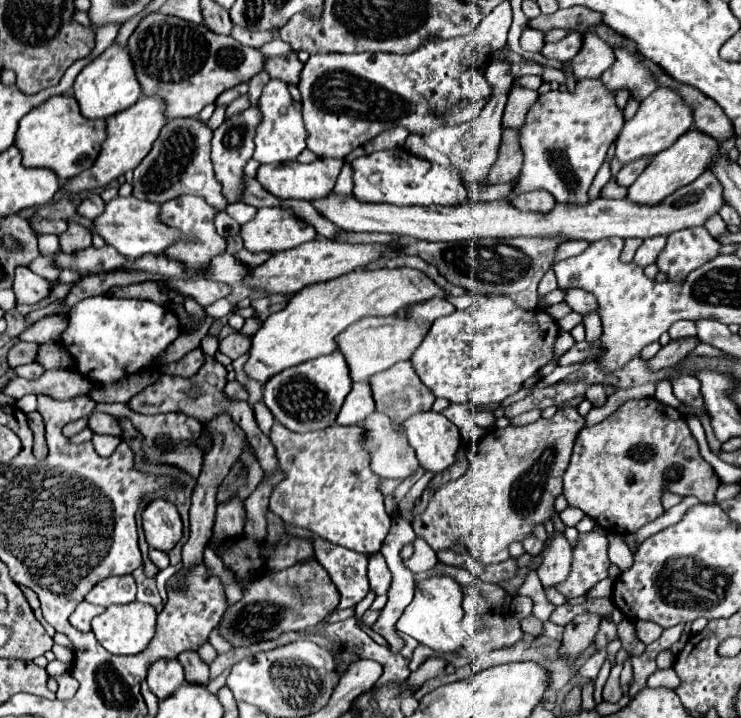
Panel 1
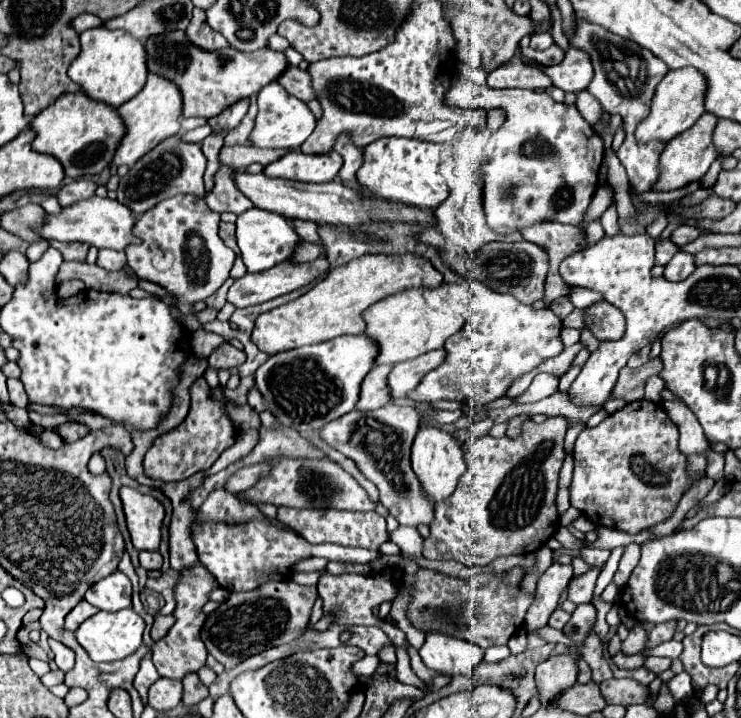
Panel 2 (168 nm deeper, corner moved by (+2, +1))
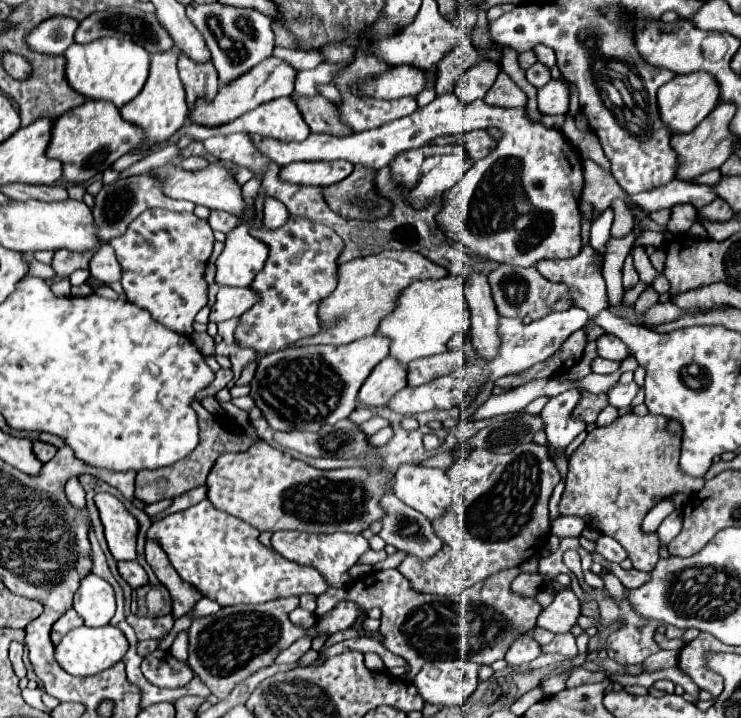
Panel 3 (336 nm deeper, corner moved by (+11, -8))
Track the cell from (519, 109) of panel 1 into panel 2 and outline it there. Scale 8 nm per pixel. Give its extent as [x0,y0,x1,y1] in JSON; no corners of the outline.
[487,109,505,131]

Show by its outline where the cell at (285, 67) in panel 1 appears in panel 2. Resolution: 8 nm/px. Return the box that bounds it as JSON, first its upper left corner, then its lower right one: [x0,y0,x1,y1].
[279,65,317,103]

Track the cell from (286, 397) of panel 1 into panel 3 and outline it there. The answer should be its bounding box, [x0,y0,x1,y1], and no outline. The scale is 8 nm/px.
[250,334,388,432]

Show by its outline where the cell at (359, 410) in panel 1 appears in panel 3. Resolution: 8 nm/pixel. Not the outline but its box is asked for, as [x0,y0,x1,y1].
[358,356,406,408]

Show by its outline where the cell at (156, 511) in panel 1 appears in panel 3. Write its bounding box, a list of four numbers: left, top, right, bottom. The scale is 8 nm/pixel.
[94,492,138,560]

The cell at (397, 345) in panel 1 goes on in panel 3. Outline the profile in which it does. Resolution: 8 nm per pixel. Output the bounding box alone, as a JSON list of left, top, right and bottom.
[378,276,470,364]

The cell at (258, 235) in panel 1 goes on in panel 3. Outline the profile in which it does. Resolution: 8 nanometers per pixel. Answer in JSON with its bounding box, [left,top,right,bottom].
[216,222,268,286]

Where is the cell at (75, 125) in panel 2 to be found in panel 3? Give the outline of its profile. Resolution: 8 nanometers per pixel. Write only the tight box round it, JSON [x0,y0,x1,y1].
[46,100,144,184]

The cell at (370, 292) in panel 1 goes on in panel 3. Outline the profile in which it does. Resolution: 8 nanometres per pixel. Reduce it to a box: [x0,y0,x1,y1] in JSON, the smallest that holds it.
[292,250,448,346]

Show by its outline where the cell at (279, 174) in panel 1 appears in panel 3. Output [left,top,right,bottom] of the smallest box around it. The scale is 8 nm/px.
[280,160,352,186]

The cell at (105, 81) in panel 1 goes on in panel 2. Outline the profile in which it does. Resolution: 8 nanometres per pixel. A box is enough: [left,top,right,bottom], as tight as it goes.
[69,27,147,107]

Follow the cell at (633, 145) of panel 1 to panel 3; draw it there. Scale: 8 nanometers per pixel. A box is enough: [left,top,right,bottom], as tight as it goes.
[658,72,718,134]

